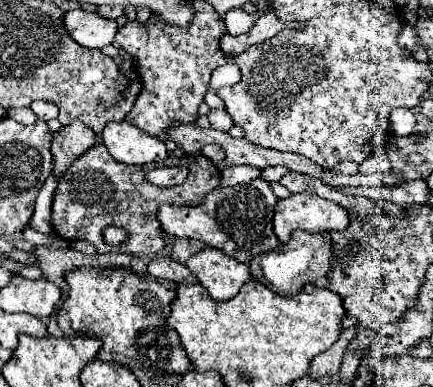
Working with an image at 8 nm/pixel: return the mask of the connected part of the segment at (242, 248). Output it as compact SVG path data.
M253 179L245 185L215 189L207 195L205 203L197 207L161 205L157 219L163 231L173 237L199 239L241 263L249 263L255 255L273 251L279 245L279 239L273 233L273 211L277 201L279 199L267 181Z

